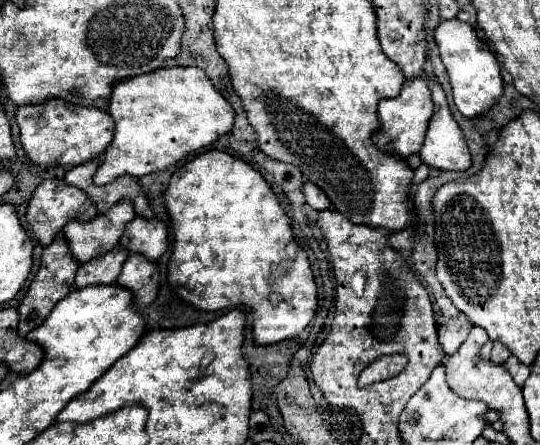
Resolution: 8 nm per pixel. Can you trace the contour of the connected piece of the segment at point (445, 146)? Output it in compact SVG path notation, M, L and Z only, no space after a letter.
M423 71L423 79L427 81L429 89L431 89L431 95L433 95L433 103L435 103L435 111L433 111L433 117L429 121L429 129L427 129L427 135L425 135L425 143L419 151L419 157L425 165L429 167L435 167L435 169L455 169L455 171L463 171L471 165L471 157L469 157L469 147L467 147L467 141L461 133L461 127L457 125L457 121L453 119L451 111L449 111L449 105L447 105L447 99L445 99L445 93L437 81L437 77L429 71Z

